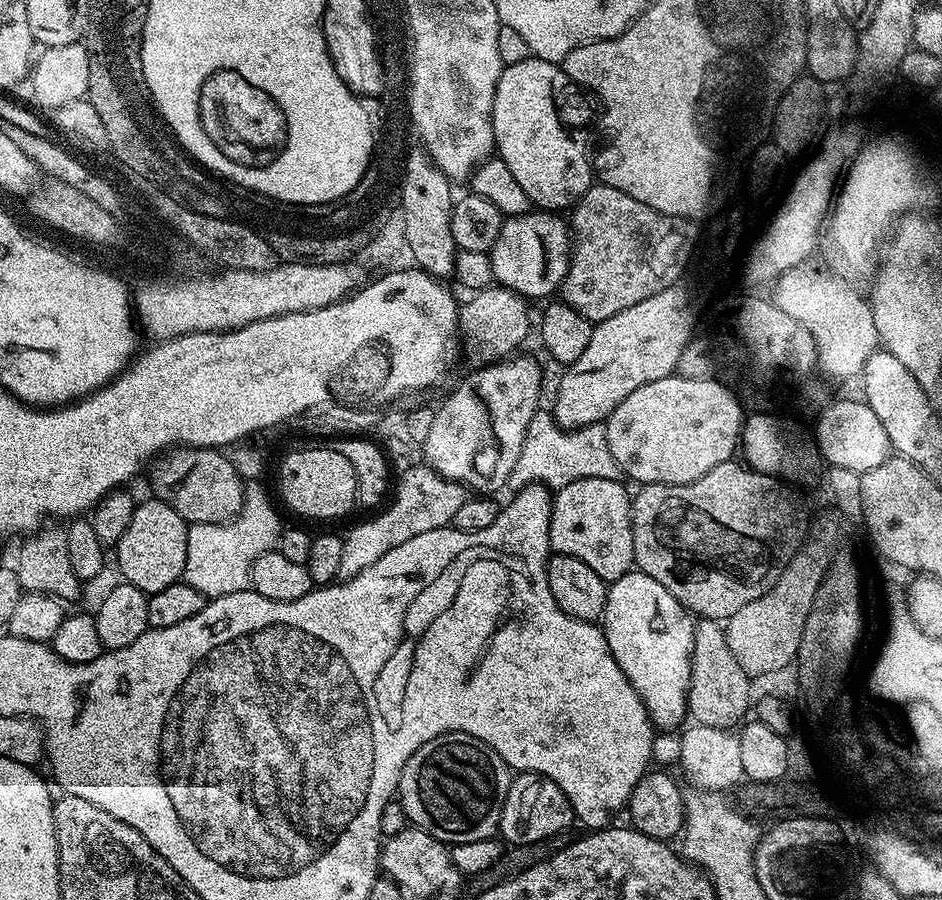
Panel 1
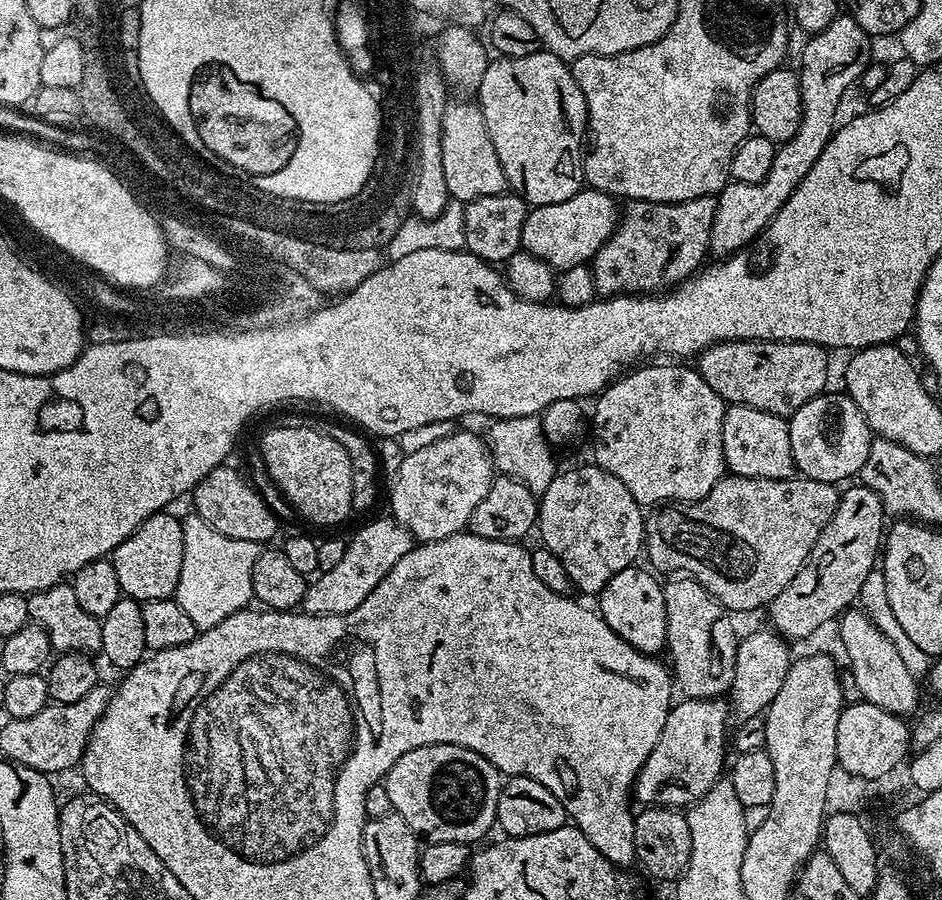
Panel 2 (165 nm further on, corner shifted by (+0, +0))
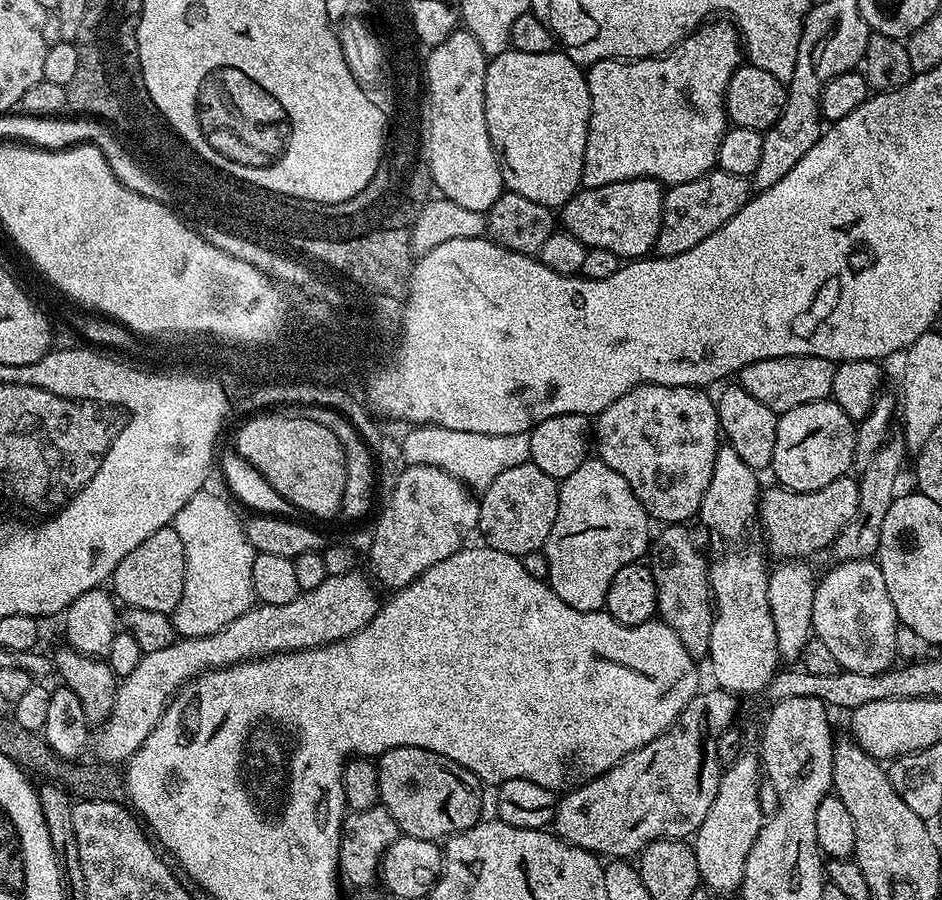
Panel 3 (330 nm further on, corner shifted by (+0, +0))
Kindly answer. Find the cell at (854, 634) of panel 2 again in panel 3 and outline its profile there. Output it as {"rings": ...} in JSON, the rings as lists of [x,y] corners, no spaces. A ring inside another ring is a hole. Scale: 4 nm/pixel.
{"rings":[[[869,558],[842,560],[833,565],[825,576],[819,577],[814,594],[812,630],[815,639],[826,644],[845,672],[878,674],[888,671],[898,660],[898,621],[879,563]]]}

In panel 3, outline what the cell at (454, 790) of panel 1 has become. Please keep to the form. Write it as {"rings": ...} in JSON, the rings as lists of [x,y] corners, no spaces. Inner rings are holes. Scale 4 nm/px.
{"rings":[[[391,748],[378,757],[378,790],[380,804],[394,818],[397,829],[403,835],[427,840],[443,841],[456,832],[466,830],[470,826],[480,823],[480,788],[482,781],[466,766],[446,758],[442,754],[434,754],[425,748]]]}

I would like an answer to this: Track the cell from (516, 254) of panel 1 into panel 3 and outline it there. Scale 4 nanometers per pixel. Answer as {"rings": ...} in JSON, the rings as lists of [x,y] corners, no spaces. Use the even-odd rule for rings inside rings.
{"rings":[[[650,179],[584,188],[563,204],[558,220],[563,231],[574,234],[574,238],[588,249],[605,248],[621,258],[644,258],[655,249],[656,239],[660,237],[664,221],[664,193],[660,181]]]}

